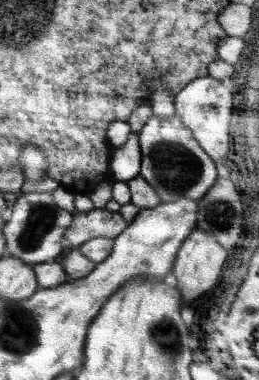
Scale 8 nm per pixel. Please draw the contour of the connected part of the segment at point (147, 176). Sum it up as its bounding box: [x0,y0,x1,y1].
[138,115,217,202]

